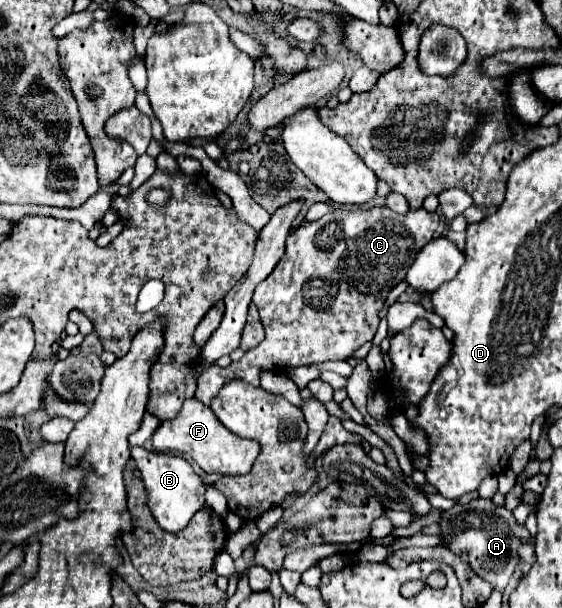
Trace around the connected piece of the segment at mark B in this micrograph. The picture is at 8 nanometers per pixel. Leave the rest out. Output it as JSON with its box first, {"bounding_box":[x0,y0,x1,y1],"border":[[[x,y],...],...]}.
{"bounding_box":[130,447,204,533],"border":[[[130,447],[130,457],[136,463],[146,493],[148,493],[148,507],[156,519],[156,523],[170,533],[176,533],[188,525],[196,511],[204,505],[204,483],[194,473],[192,465],[184,457],[174,457],[166,453],[148,451],[144,447]]]}

